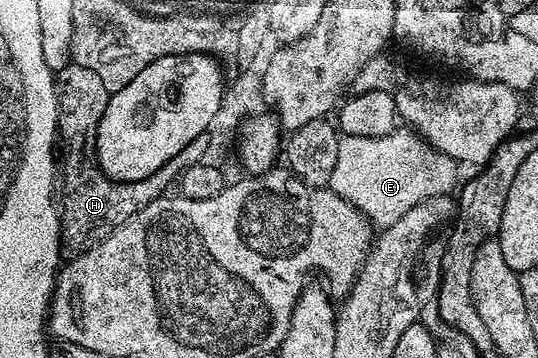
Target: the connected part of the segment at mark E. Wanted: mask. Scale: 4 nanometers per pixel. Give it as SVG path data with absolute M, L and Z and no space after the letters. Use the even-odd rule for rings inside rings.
M394 129L385 136L343 135L337 145L337 166L333 169L330 190L353 204L379 229L393 225L417 201L434 195L451 195L461 183L461 165L457 160L439 154L414 131L402 130Z

